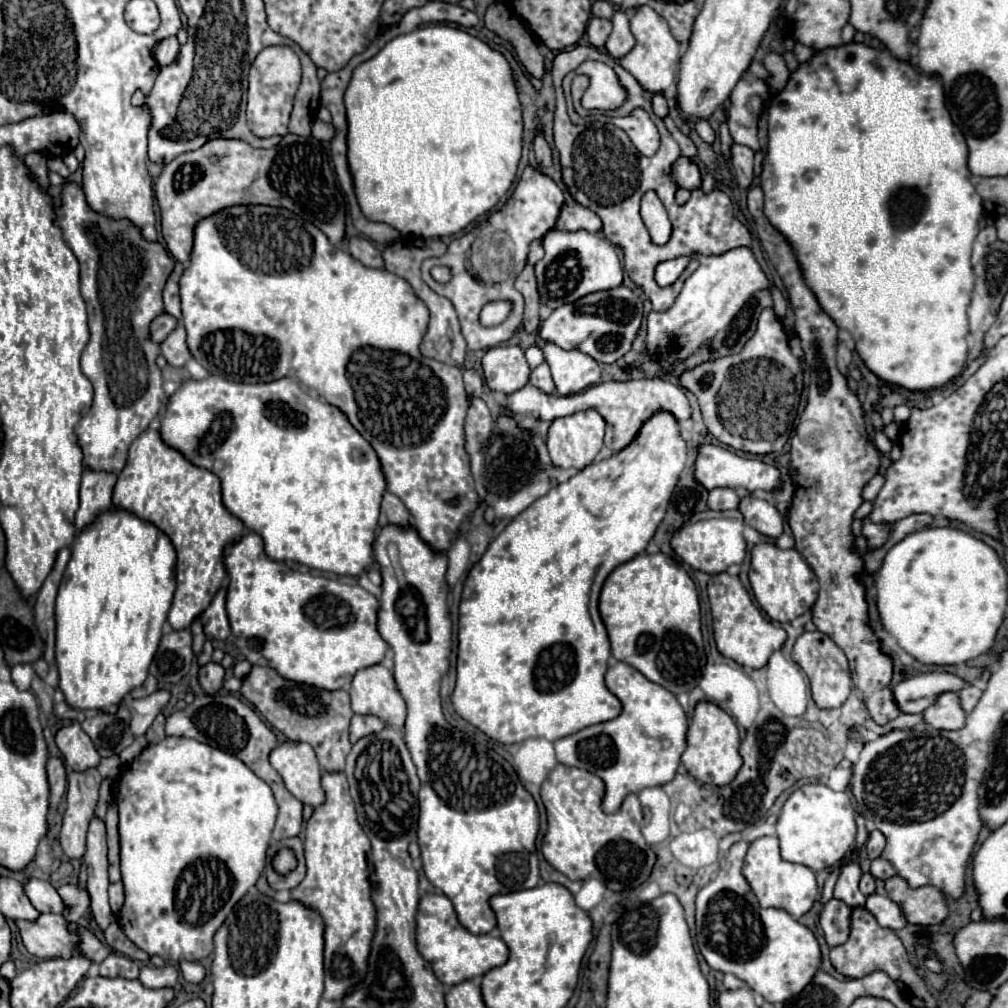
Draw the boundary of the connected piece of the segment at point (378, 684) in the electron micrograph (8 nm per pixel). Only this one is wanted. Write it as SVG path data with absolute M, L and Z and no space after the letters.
M382 664L356 672L350 688L354 714L372 714L382 722L402 728L406 720L406 704L400 696L394 676Z

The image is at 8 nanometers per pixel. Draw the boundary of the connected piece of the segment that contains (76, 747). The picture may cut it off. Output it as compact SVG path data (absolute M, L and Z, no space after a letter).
M72 722L56 732L56 746L60 748L66 764L72 764L74 770L94 768L100 762L100 756L86 732L82 732L80 722Z

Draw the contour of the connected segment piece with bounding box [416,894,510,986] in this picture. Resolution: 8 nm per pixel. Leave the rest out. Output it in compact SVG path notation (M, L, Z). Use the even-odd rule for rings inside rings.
M426 894L418 906L418 950L432 964L436 978L446 984L454 986L474 976L484 976L488 970L506 964L508 960L508 946L502 938L492 934L470 934L456 916L452 902L444 894Z

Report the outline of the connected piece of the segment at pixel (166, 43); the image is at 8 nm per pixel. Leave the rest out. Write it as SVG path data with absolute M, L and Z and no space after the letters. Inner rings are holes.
M172 36L172 38L166 38L166 40L158 42L158 46L154 50L154 58L156 58L156 62L160 66L168 66L168 64L172 64L176 60L178 50L180 50L180 44L178 44L176 36Z

